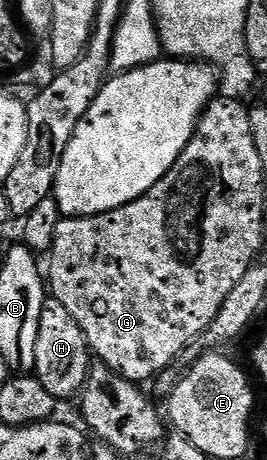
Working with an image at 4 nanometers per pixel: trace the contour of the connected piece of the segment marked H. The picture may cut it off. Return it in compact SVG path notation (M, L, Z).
M48 298L41 314L41 328L37 334L37 362L33 375L55 396L56 401L63 402L70 396L78 397L83 391L83 383L87 381L93 367L93 353L87 345L81 326L54 298Z

